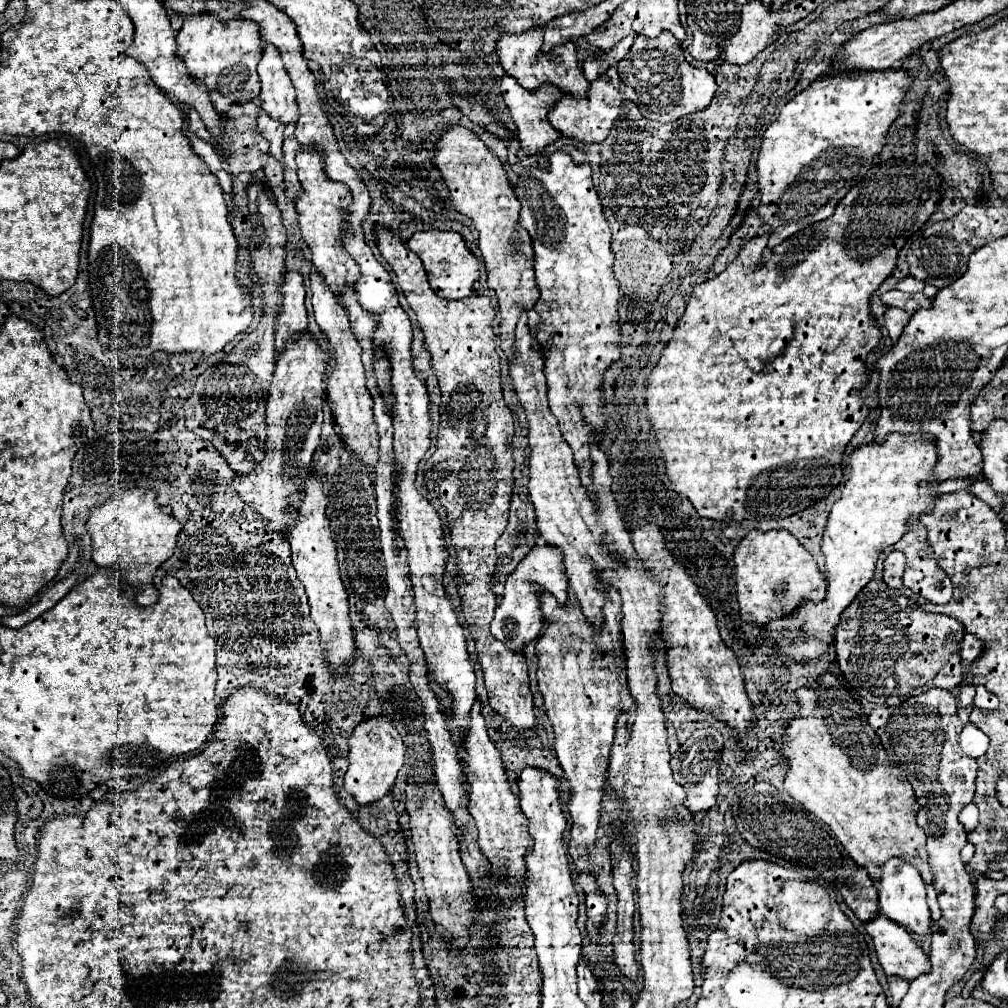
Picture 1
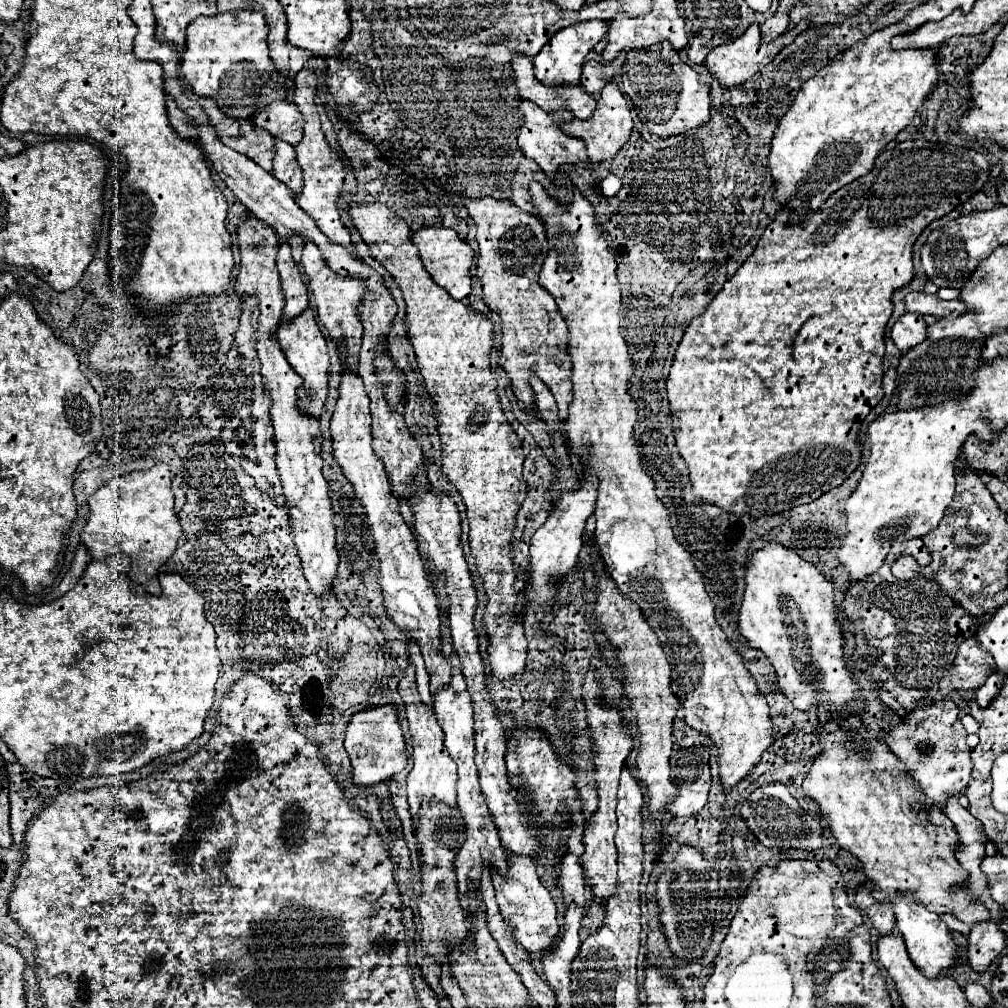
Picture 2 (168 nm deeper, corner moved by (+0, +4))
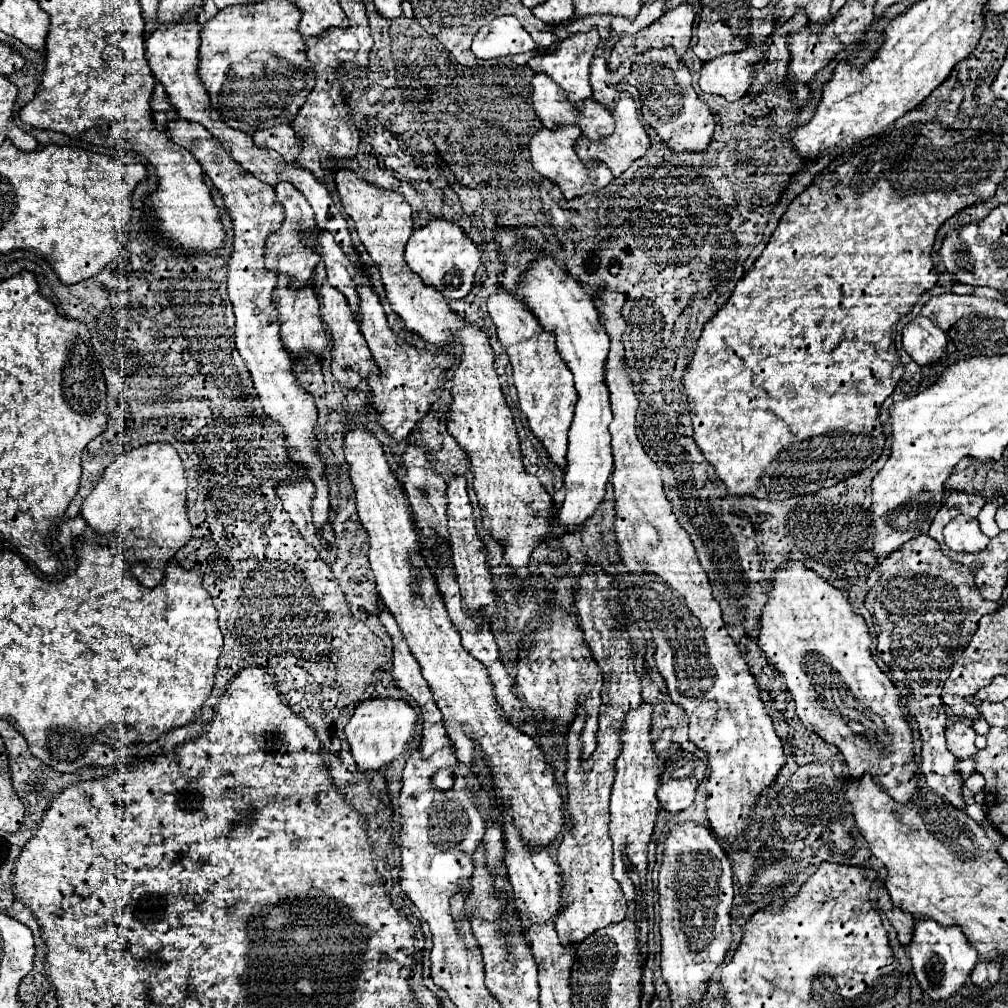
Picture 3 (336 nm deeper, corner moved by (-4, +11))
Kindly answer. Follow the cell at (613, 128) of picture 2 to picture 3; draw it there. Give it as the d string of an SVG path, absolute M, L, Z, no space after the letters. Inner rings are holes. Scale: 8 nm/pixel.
M629 92L619 94L613 118L615 118L615 132L611 136L605 136L605 140L597 140L597 142L585 140L585 136L579 136L575 150L581 156L581 160L601 160L609 166L613 176L621 176L633 160L637 160L645 154L645 150L649 148L649 136L647 136L639 116L637 116L637 108L635 108L635 102L633 102Z

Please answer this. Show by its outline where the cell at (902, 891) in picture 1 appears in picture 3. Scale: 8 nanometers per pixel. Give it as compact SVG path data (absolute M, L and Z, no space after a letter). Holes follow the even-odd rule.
M915 918L913 926L913 938L907 946L907 952L911 956L913 972L919 980L919 986L931 1000L947 1000L953 996L969 978L973 966L979 960L977 950L969 940L965 940L965 934L957 926L941 926L933 922L933 918Z

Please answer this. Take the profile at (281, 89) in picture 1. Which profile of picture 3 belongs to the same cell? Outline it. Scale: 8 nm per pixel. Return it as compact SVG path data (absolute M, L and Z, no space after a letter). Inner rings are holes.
M281 122L273 128L255 132L253 140L255 140L257 146L277 150L287 162L293 162L297 158L297 154L301 152L301 142L295 134L295 128L289 122Z

